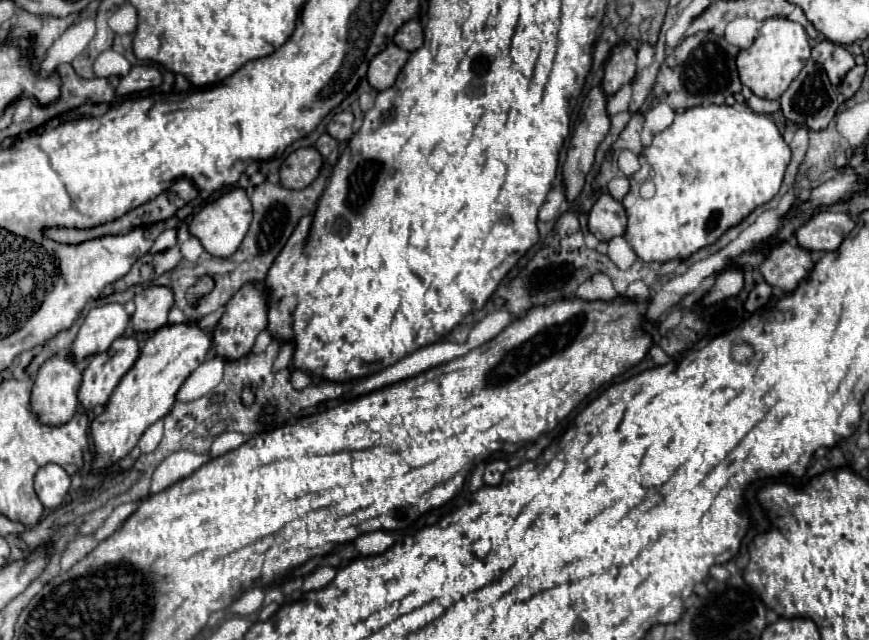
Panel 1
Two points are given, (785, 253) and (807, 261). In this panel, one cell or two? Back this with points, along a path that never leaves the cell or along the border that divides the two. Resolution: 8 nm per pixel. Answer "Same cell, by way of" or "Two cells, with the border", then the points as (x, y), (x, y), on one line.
Same cell, by way of (801, 254)

